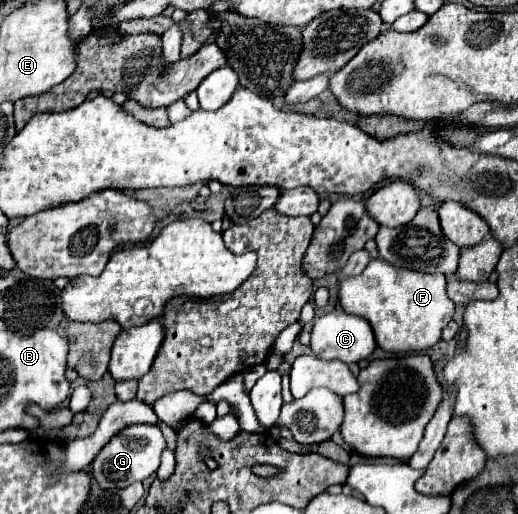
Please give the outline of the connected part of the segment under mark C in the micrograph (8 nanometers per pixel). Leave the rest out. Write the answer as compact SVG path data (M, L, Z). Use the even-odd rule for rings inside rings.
M334 308L332 312L316 318L312 326L310 348L314 350L316 356L324 360L340 360L340 362L350 364L350 362L360 362L368 358L376 348L376 340L374 340L374 332L368 320L354 314L346 314L342 308Z

